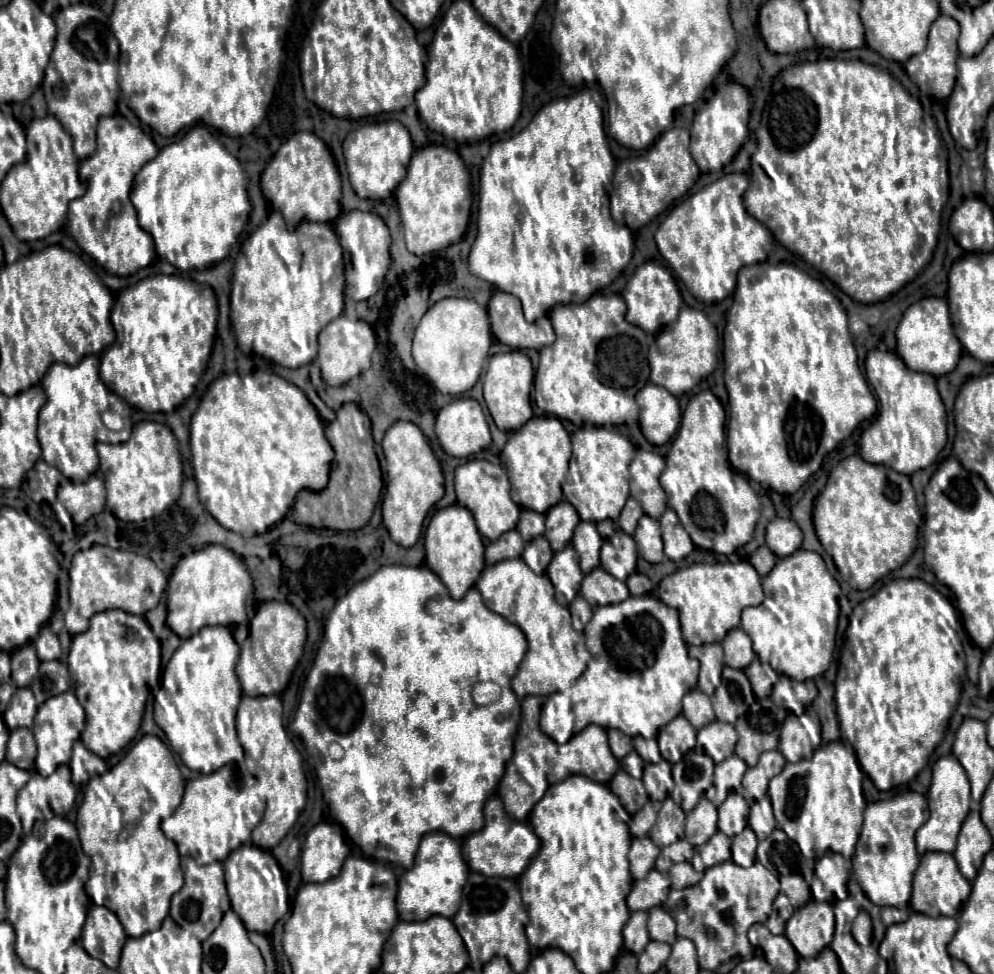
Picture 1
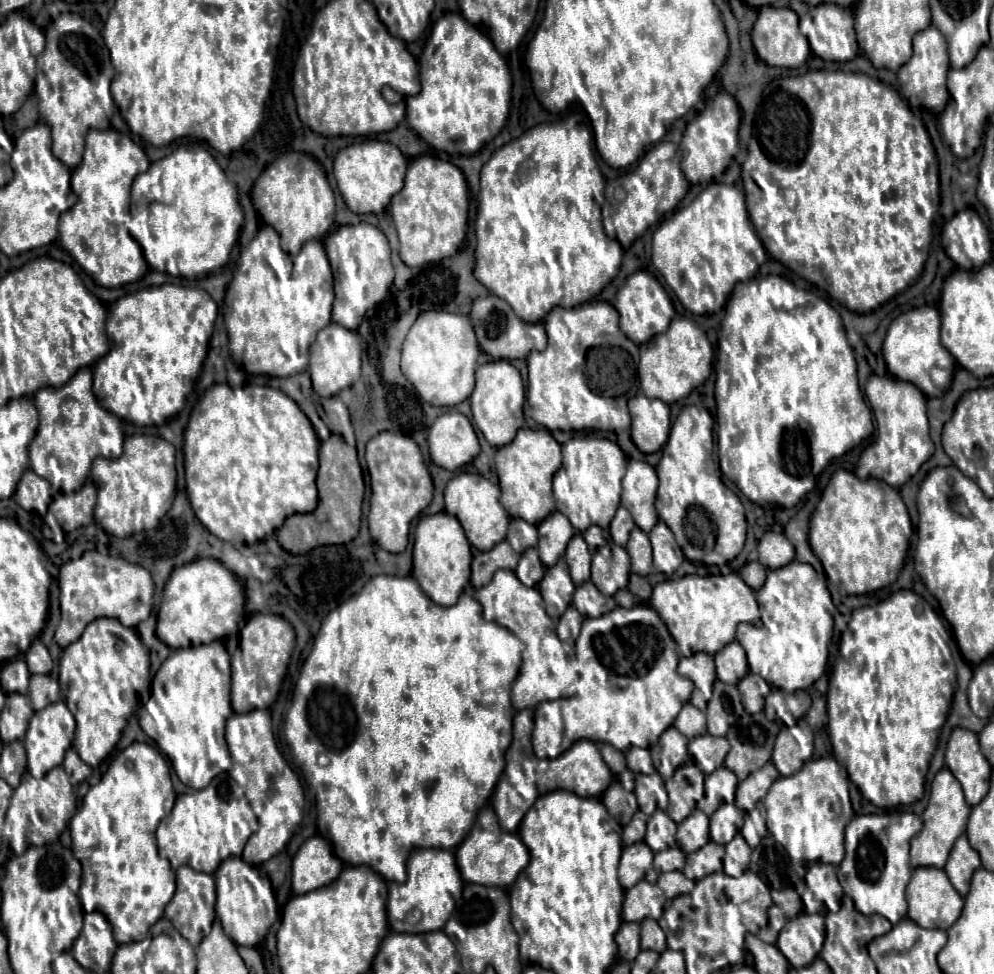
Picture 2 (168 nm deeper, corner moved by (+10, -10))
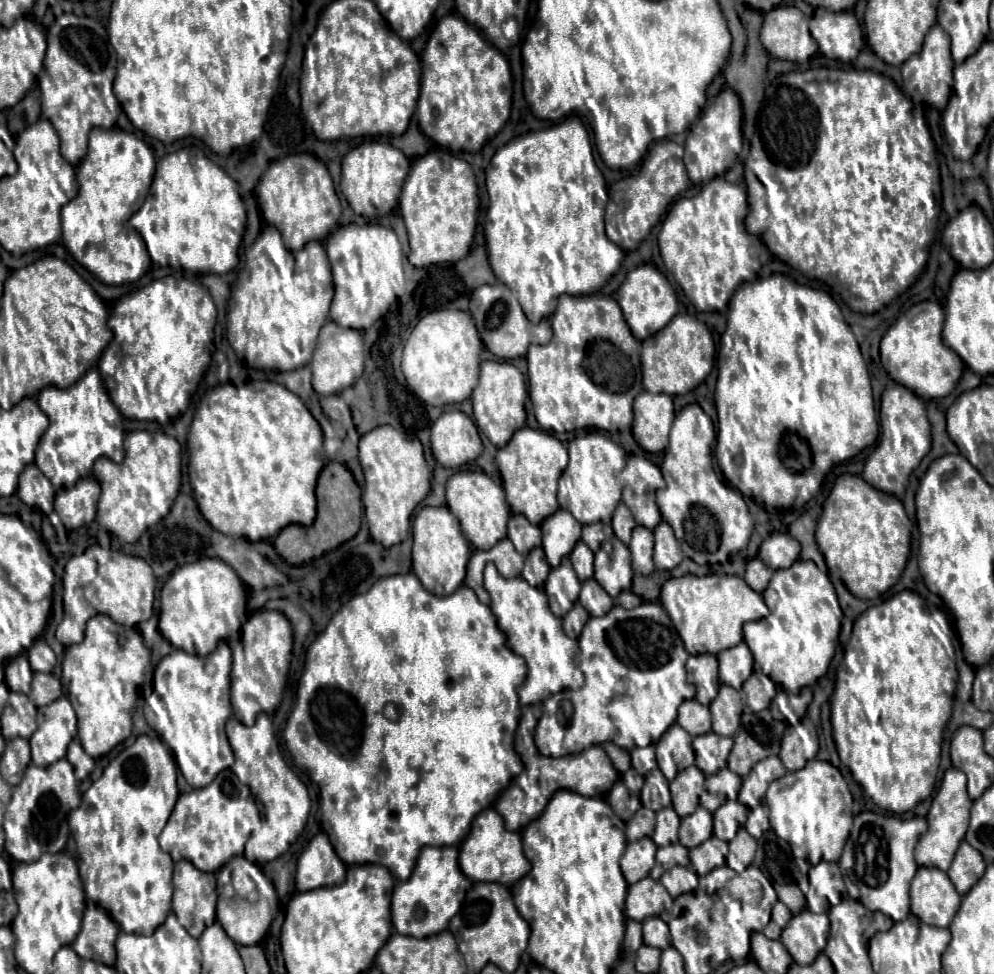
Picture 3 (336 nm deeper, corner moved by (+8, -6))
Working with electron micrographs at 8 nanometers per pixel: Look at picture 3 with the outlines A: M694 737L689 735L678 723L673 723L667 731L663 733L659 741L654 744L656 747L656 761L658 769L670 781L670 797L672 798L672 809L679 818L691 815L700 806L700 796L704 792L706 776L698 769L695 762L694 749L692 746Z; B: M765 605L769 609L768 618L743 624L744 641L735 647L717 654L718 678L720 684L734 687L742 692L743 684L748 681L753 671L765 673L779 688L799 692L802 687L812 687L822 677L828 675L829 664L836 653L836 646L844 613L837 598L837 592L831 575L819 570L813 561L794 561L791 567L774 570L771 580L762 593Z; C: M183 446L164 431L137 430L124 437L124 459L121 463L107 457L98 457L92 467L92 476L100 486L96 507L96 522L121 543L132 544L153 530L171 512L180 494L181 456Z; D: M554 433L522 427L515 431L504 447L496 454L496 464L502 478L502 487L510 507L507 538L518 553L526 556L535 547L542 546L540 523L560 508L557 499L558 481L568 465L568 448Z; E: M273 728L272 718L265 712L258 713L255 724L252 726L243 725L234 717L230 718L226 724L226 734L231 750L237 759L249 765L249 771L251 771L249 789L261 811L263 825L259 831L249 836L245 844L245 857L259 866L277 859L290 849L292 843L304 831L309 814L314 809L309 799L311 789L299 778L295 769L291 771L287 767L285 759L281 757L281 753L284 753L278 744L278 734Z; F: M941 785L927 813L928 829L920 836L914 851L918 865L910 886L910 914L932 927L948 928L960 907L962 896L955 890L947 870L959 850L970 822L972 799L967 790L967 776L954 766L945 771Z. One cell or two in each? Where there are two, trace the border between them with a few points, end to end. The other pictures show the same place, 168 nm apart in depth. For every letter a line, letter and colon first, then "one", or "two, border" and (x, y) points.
A: two, border (694, 764), (684, 767), (670, 782)
B: two, border (743, 642), (748, 646), (753, 657), (752, 665), (754, 670)
C: one
D: two, border (511, 513), (522, 514), (536, 525)
E: one
F: two, border (918, 866), (938, 867), (945, 871)

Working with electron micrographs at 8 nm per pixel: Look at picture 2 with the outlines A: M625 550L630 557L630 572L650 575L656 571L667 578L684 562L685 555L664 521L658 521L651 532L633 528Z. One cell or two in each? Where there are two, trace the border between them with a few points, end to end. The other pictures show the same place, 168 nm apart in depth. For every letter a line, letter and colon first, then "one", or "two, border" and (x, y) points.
A: two, border (648, 532), (651, 545), (652, 567), (654, 569)

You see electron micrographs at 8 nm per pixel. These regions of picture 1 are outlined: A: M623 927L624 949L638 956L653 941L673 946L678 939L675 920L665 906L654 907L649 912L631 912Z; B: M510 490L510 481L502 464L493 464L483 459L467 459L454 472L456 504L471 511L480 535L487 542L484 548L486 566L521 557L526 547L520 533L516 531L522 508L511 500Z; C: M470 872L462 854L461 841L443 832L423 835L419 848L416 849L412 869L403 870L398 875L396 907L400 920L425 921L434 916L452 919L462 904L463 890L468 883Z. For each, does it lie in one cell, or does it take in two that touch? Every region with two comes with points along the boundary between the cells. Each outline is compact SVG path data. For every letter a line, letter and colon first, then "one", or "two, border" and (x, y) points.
A: two, border (648, 912), (647, 930), (648, 935), (652, 939)
B: two, border (515, 529), (506, 530), (494, 541), (487, 542)
C: one

